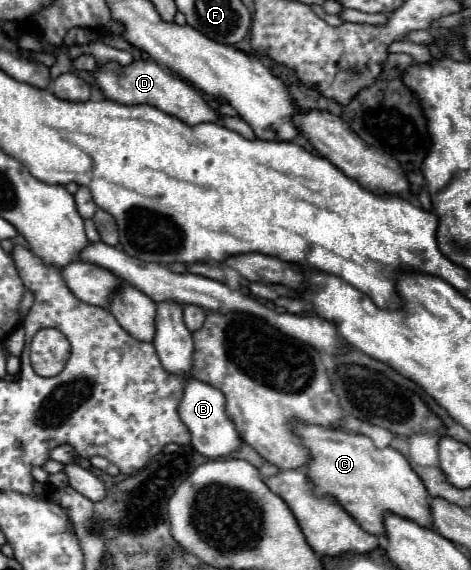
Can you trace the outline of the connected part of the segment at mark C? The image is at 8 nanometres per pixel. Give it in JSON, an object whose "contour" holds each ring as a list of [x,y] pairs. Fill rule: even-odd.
{"contour":[[[294,424],[294,428],[310,450],[306,472],[316,484],[316,494],[332,494],[366,532],[382,538],[382,516],[386,516],[386,512],[410,516],[410,520],[418,520],[418,524],[432,528],[430,494],[426,492],[420,476],[410,468],[398,450],[390,446],[380,450],[368,436],[346,430],[328,430],[322,426],[302,424]]]}

